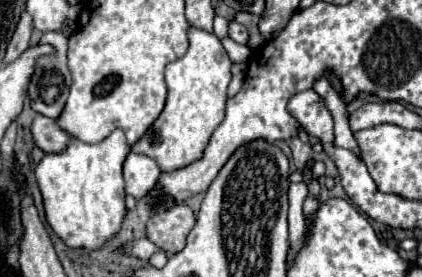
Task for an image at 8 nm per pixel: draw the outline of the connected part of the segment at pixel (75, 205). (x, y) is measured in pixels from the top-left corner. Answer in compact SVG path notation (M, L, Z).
M115 130L111 136L97 144L85 144L71 138L69 146L61 154L45 154L43 160L35 168L37 184L43 194L45 216L51 230L63 240L69 248L85 248L85 250L101 250L117 232L121 230L127 206L125 206L125 188L123 188L123 174L121 166L129 154L129 146L121 130Z

